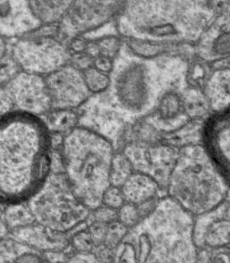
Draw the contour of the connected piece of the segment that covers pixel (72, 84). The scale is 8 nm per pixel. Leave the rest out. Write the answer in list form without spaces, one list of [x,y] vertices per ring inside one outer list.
[[[70,63],[45,76],[45,83],[53,111],[76,110],[92,94],[85,82],[84,72]]]

